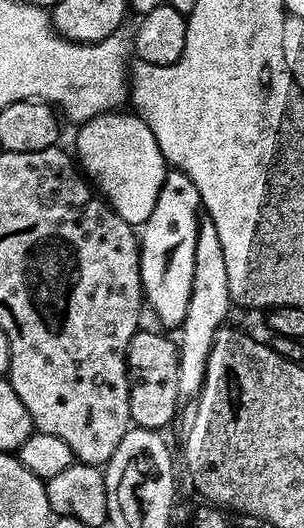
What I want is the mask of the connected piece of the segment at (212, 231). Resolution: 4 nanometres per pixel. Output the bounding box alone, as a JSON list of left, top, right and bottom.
[178,219,232,401]

